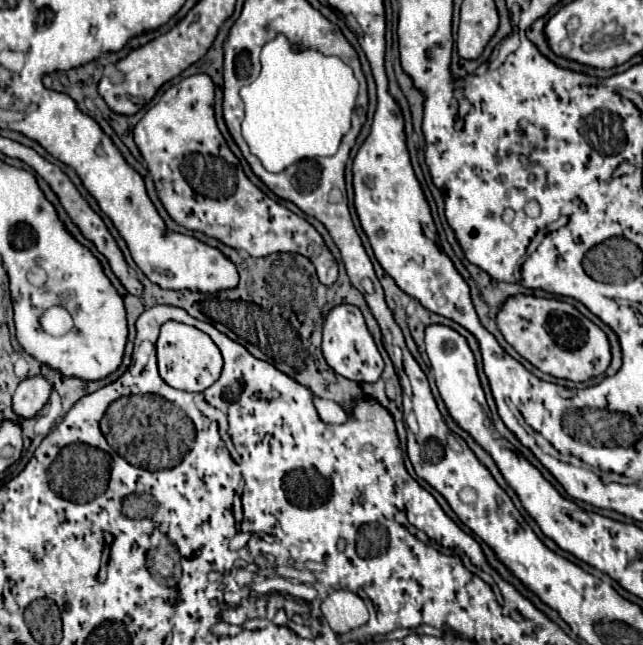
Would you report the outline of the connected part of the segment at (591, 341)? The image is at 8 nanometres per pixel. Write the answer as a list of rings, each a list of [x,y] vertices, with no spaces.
[[[533,295],[507,297],[497,313],[497,327],[505,341],[533,367],[553,377],[569,381],[587,381],[601,375],[611,361],[607,335],[591,323],[573,305],[557,299],[543,299]]]

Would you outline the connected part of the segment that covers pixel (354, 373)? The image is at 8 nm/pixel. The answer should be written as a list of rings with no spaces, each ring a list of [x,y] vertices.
[[[339,305],[327,315],[323,325],[323,355],[335,373],[357,383],[375,383],[383,371],[383,359],[373,343],[365,319],[353,305]]]

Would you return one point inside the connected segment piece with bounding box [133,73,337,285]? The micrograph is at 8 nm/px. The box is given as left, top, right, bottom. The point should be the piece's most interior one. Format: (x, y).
(200, 182)

